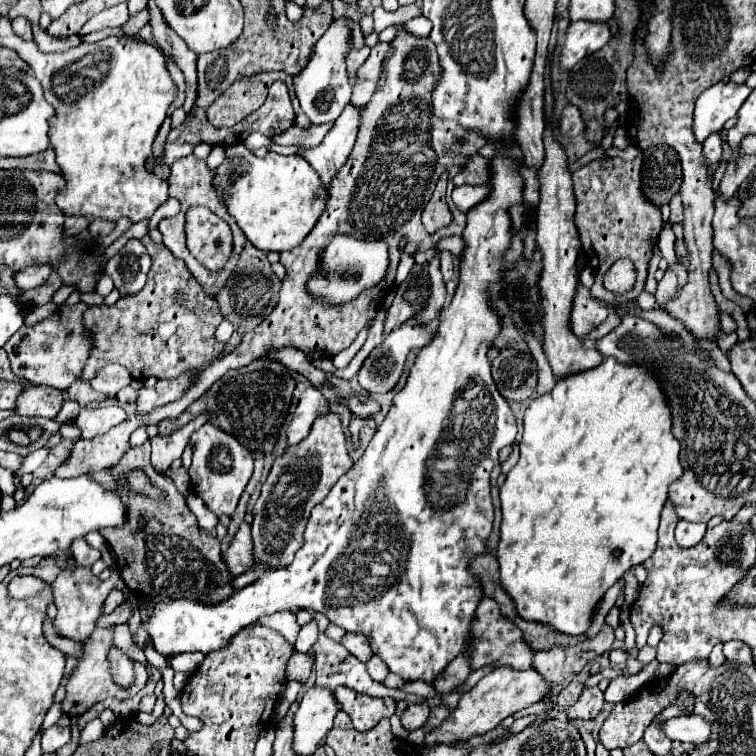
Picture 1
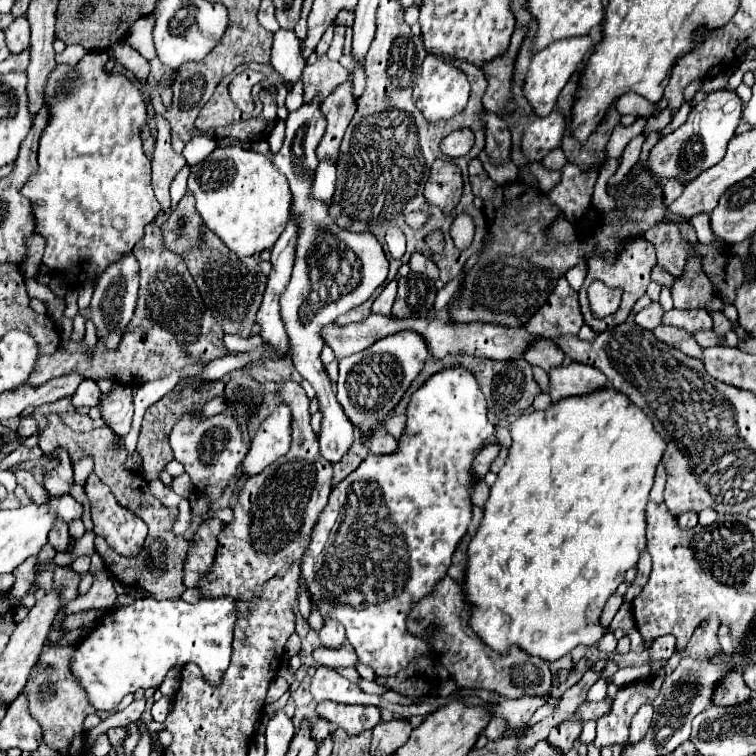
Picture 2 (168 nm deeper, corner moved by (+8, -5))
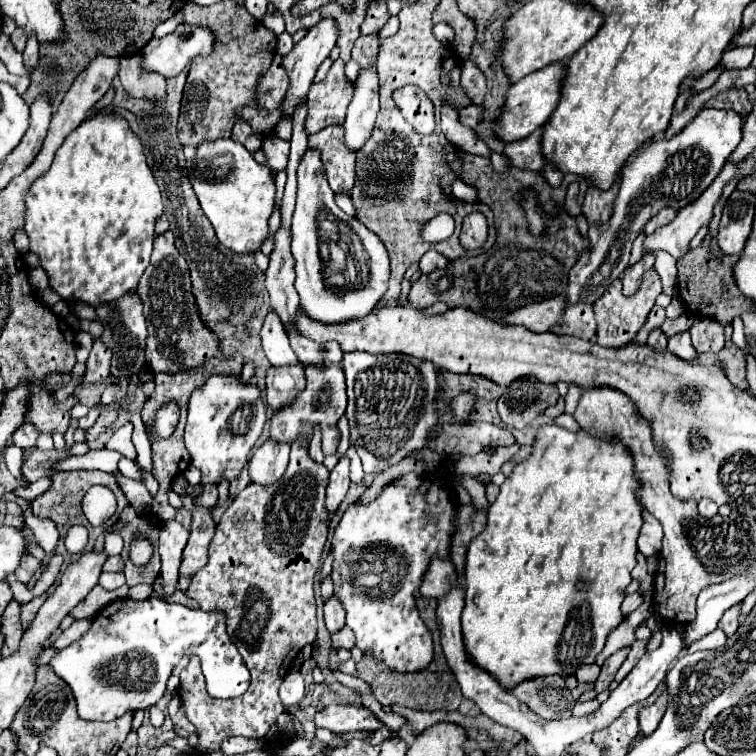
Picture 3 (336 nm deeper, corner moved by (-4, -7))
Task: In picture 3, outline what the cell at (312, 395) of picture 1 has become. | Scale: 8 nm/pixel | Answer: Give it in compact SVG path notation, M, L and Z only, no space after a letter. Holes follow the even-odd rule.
M268 437L260 447L256 447L248 463L250 479L260 485L272 485L284 475L288 467L288 455L290 455L288 443L280 443Z

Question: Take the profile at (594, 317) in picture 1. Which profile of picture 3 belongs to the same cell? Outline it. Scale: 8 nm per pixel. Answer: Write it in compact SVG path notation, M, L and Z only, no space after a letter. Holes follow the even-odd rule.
M554 297L552 301L540 303L540 305L526 305L516 311L512 311L508 317L502 317L502 321L512 325L522 325L526 329L532 329L534 333L544 333L550 327L556 325L558 319L562 319L566 309L566 297Z

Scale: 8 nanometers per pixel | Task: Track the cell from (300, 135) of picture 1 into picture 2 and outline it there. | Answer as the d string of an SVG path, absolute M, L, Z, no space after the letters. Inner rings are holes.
M342 83L332 95L328 95L322 103L322 115L326 119L326 131L324 137L317 147L317 157L320 161L330 159L336 161L338 157L338 147L344 137L344 131L356 111L354 99L352 99L352 87Z

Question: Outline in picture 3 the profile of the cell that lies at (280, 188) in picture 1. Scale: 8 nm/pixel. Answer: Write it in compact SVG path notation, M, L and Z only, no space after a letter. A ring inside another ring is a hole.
M232 139L200 145L196 157L186 165L194 193L204 215L210 219L218 241L236 253L254 255L260 251L270 235L268 219L276 209L276 179L272 171L258 163L242 143Z

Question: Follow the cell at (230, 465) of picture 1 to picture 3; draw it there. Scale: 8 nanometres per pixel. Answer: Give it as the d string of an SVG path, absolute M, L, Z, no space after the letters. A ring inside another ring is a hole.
M212 375L200 389L196 389L188 403L184 443L192 455L192 465L202 473L202 483L234 481L248 463L264 423L266 403L254 385L244 385L232 375Z

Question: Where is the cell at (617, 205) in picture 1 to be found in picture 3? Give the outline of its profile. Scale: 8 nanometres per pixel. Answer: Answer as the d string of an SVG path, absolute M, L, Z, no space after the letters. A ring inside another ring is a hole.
M654 267L644 273L638 293L634 293L630 297L622 295L620 281L618 281L618 285L608 287L604 291L604 295L594 303L594 315L596 315L596 323L598 323L598 331L596 331L598 343L608 345L608 347L616 347L616 345L626 345L628 341L632 341L636 337L638 329L644 325L646 315L654 307L654 301L660 293L662 293L662 281L660 281L660 275L656 273Z

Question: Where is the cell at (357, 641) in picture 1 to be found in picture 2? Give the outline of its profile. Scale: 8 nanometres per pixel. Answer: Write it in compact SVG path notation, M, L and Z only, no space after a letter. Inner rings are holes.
M326 617L322 629L318 631L318 637L324 647L338 647L346 639L346 633L344 633L344 627L336 623L336 619Z

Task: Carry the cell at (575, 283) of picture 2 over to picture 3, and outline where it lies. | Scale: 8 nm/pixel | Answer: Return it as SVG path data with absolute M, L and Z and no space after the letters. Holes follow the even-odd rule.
M702 109L700 115L688 123L680 135L652 141L624 167L612 217L606 223L592 225L588 229L592 249L582 253L578 263L572 267L566 293L570 305L592 305L592 301L596 301L624 273L630 259L632 241L652 215L656 215L666 205L680 209L700 197L700 193L716 179L730 153L738 147L742 139L742 127L744 117L734 109Z

